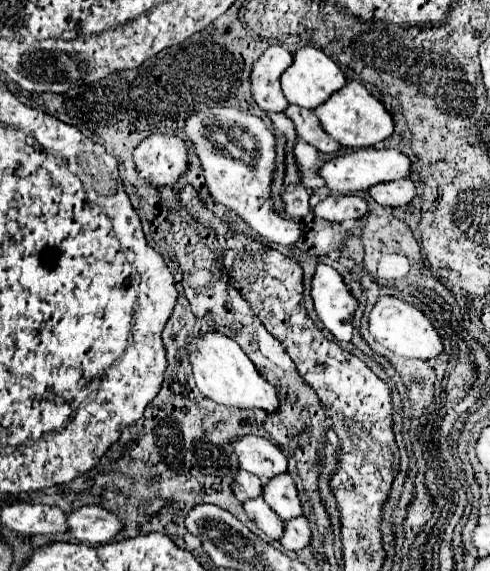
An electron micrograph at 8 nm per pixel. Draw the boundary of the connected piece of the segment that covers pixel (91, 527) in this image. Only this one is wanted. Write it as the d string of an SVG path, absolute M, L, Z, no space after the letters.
M84 505L68 513L68 533L80 543L108 543L118 531L122 523L116 515L108 513L98 505Z

